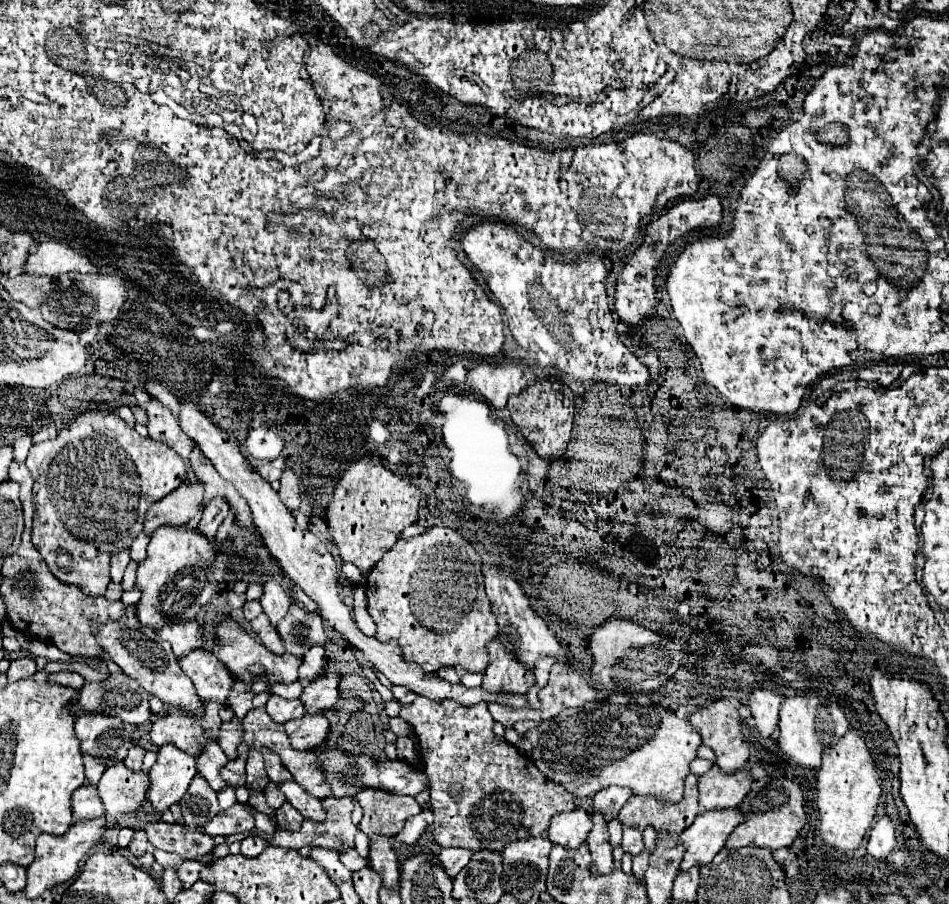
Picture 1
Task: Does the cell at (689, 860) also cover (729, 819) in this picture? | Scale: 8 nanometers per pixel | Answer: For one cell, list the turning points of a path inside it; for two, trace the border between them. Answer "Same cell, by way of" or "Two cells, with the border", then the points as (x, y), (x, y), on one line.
Same cell, by way of (706, 838)

